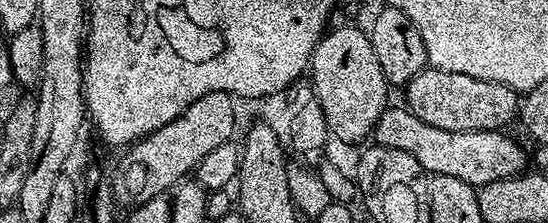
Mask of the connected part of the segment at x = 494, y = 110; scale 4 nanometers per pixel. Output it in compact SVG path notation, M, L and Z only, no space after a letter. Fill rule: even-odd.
M426 67L419 75L415 75L415 79L404 86L403 93L409 100L406 101L407 108L412 113L419 115L423 123L431 123L431 127L443 127L443 131L501 131L519 113L518 94L503 83L432 67Z

